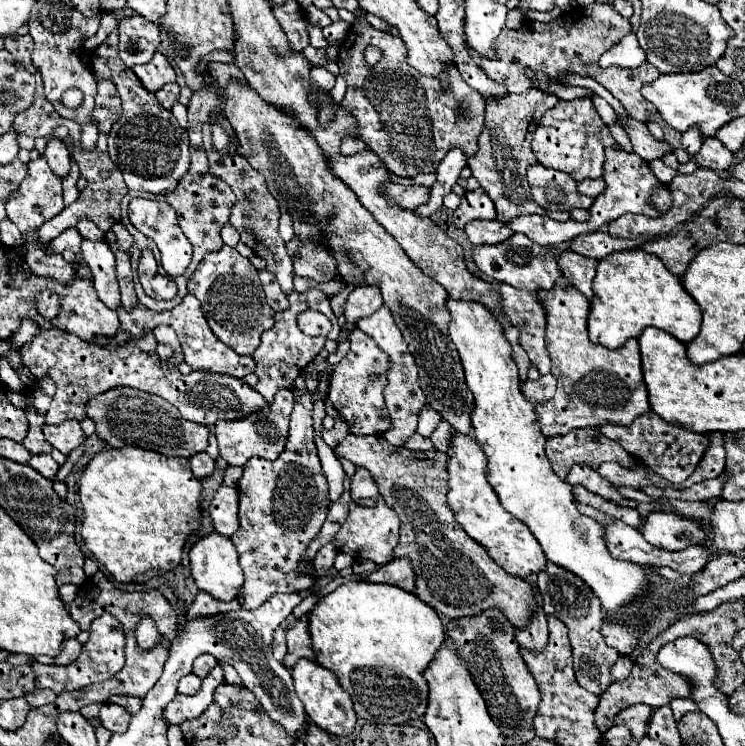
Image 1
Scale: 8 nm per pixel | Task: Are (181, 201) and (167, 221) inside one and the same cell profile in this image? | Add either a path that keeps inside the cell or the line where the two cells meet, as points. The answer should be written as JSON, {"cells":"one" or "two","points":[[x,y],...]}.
{"cells":"two","points":[[160,201],[169,203],[174,208],[176,215],[178,215],[178,225],[180,225],[182,233],[192,244],[193,257],[184,273]]}

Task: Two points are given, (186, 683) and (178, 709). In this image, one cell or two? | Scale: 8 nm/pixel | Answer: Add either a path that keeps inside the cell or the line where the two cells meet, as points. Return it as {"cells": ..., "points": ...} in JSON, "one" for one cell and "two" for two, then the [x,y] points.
{"cells":"two","points":[[177,693],[189,696],[195,695],[200,690],[202,678]]}

